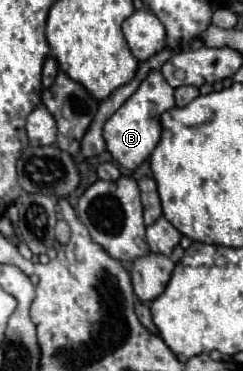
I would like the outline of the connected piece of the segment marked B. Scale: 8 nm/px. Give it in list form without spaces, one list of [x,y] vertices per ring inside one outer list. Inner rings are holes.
[[[150,71],[146,83],[142,83],[142,87],[138,87],[138,91],[104,123],[102,137],[106,141],[106,149],[122,169],[134,171],[142,161],[148,159],[160,135],[158,115],[162,115],[162,111],[168,111],[170,107],[174,107],[174,89],[166,83],[160,71]]]

